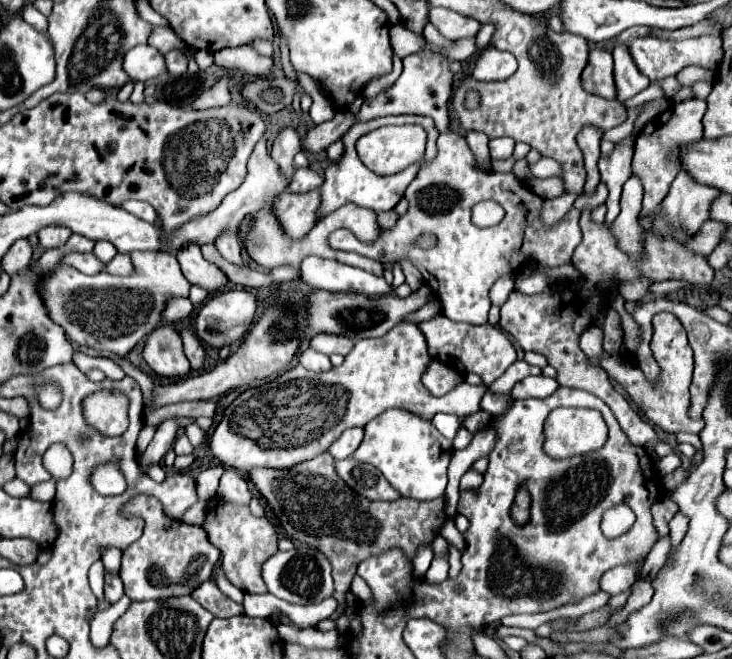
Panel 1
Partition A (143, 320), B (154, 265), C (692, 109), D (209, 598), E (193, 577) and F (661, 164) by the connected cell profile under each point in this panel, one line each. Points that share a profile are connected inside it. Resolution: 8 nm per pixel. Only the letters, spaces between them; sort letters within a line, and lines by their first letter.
A B
C F
D
E

